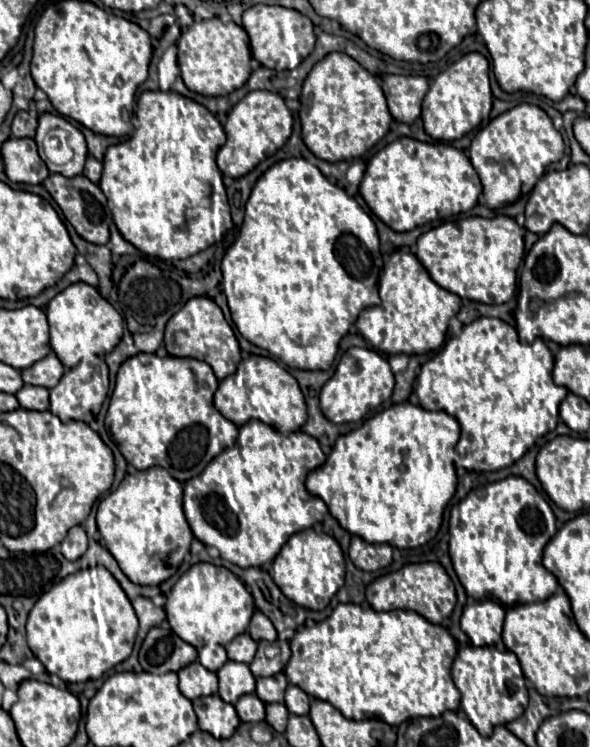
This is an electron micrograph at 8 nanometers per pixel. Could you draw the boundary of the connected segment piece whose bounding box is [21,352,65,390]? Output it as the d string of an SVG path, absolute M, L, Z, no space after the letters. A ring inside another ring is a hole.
M51 352L49 356L45 356L43 360L35 362L31 368L23 370L23 382L27 386L43 386L43 388L53 388L57 386L57 382L61 380L65 368L63 364L59 362L59 358Z

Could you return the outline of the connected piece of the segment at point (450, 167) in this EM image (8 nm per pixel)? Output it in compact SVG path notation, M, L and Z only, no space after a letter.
M399 138L377 152L367 164L359 188L369 210L393 232L409 232L417 226L469 212L477 204L481 190L481 180L461 150L413 138Z

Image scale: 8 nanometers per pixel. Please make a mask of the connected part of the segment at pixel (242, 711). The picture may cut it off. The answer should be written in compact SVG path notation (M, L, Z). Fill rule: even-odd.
M241 696L237 702L235 702L235 710L241 718L241 722L247 722L247 724L259 724L265 720L265 704L255 696Z

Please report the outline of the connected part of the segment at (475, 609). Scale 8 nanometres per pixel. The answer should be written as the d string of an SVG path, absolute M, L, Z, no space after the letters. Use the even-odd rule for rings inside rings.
M493 600L469 602L461 616L461 630L469 636L473 646L493 646L503 648L501 626L505 610Z

